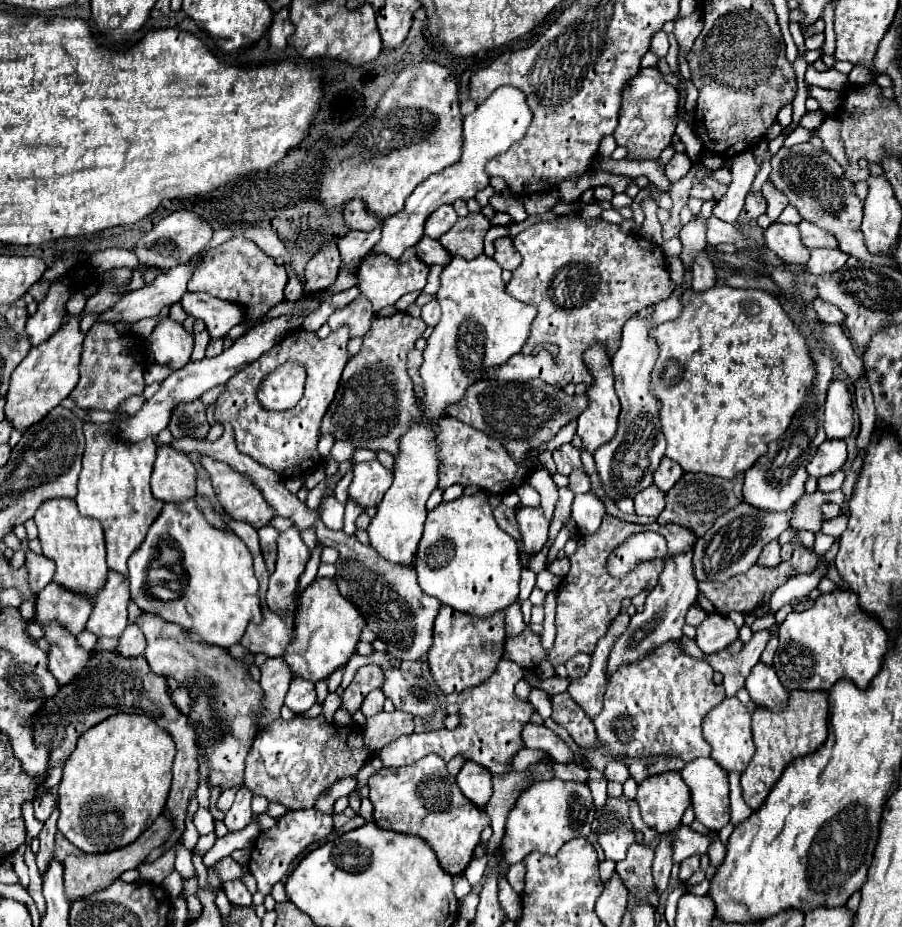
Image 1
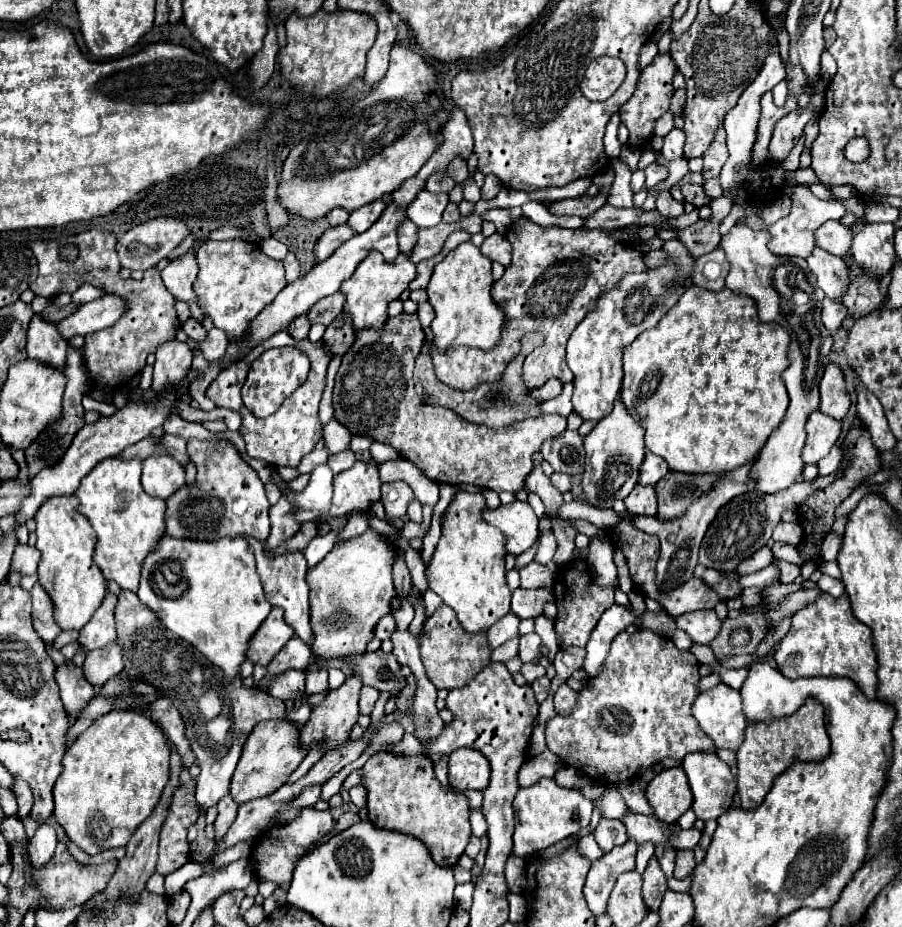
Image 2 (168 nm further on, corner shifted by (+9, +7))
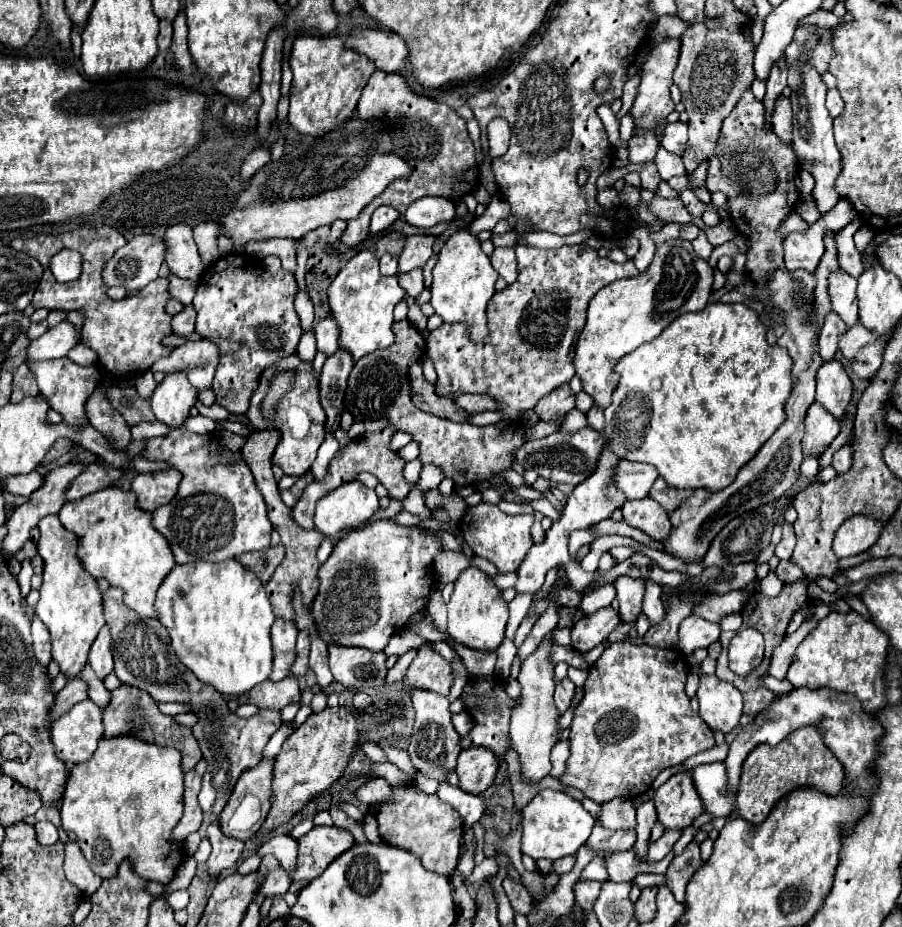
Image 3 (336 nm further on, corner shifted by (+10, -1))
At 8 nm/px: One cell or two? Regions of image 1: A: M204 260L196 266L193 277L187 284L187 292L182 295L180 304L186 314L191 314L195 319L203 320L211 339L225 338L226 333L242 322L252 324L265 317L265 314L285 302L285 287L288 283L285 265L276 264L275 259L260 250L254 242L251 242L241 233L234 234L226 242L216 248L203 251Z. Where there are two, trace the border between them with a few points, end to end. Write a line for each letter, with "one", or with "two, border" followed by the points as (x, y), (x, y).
A: two, border (187, 291), (210, 293), (221, 299), (236, 302), (244, 311), (243, 321)

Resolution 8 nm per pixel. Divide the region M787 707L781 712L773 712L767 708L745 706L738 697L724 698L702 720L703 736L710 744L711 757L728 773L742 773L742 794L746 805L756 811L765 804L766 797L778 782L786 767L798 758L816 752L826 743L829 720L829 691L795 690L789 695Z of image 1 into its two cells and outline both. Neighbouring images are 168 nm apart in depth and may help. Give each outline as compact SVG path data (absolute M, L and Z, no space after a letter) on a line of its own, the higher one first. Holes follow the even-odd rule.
M795 690L789 696L788 705L781 712L754 707L751 728L755 754L741 777L742 794L752 811L765 804L766 797L790 762L816 752L826 743L829 734L829 691Z
M738 697L724 698L702 720L703 736L710 744L711 757L728 773L743 773L755 754L752 734L752 714L754 708L745 706Z

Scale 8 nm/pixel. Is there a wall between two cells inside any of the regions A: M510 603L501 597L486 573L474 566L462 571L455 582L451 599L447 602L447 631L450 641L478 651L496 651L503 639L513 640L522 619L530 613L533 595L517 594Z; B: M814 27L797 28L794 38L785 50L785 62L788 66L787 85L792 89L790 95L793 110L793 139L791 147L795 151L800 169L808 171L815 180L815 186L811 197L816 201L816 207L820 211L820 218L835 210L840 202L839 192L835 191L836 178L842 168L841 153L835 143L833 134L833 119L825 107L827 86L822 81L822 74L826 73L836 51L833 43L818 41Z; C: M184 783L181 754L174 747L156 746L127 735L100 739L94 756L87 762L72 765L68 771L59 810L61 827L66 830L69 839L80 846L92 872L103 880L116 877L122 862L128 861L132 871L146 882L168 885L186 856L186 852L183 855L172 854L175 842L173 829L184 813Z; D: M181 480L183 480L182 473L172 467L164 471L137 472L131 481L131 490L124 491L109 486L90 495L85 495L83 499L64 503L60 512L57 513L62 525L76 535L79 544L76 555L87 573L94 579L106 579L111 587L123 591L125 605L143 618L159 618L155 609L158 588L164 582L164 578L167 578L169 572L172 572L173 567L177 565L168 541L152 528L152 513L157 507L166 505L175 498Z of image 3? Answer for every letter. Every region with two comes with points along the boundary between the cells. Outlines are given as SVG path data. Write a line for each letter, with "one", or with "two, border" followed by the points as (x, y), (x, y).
A: two, border (507, 603), (508, 618), (504, 628), (505, 636)
B: two, border (819, 41), (811, 49), (808, 61), (821, 75)
C: one
D: two, border (130, 490), (135, 495), (135, 506), (139, 510), (151, 513)

